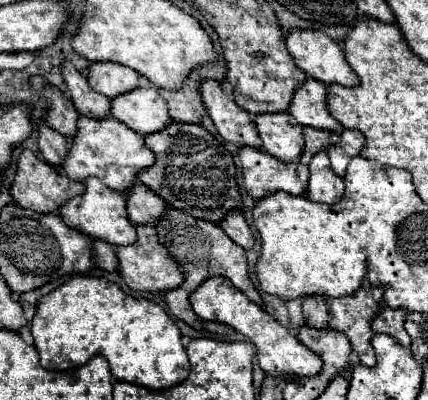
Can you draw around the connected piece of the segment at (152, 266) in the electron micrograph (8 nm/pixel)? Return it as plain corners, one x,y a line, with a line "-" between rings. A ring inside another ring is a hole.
140,225
136,229
138,229
138,241
134,245
116,247
116,255
120,261
120,275
128,283
128,287
134,291
150,291
150,293
160,293
180,287
184,283
184,273
180,271
180,265
168,255
164,245
158,241
156,229
146,225

